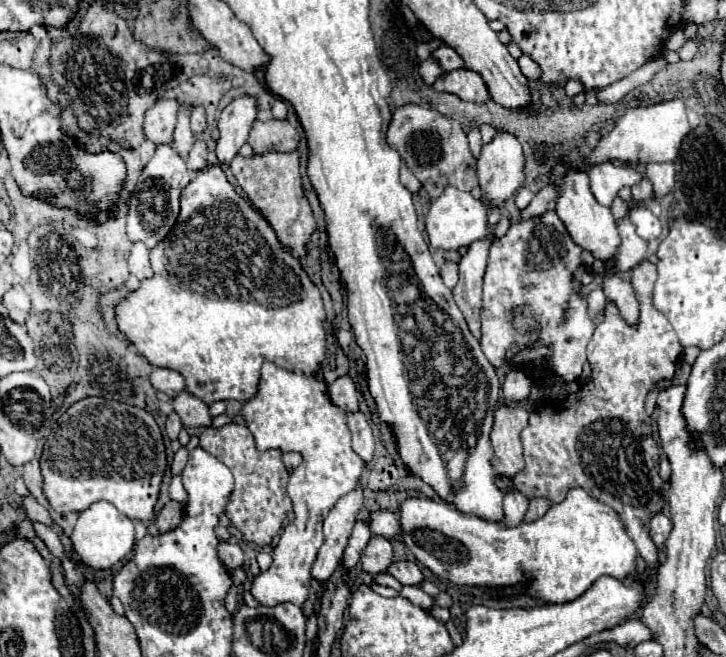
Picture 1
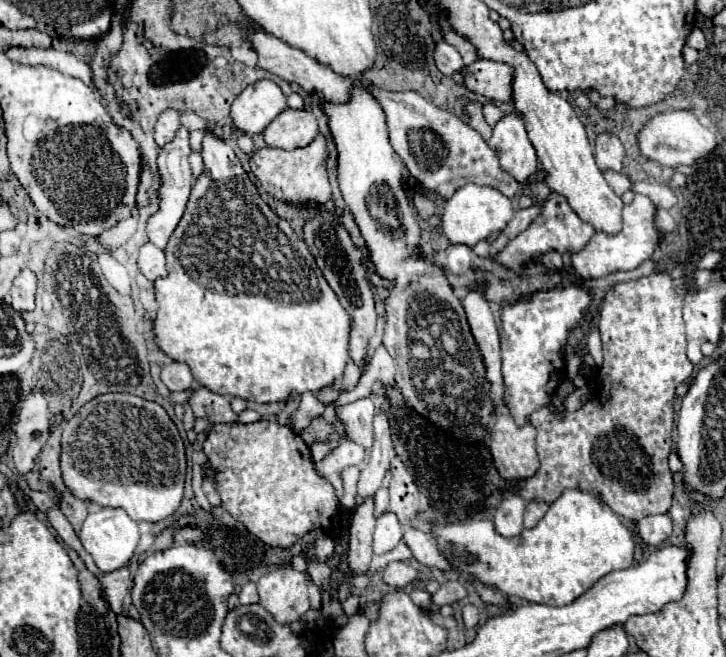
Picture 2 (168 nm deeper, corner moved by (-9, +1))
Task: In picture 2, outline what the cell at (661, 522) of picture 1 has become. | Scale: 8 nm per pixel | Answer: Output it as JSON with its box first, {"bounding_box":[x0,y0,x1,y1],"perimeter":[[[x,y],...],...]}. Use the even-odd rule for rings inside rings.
{"bounding_box":[636,515,672,545],"perimeter":[[[650,515],[636,523],[638,533],[646,545],[662,545],[672,533],[672,521],[668,515]]]}

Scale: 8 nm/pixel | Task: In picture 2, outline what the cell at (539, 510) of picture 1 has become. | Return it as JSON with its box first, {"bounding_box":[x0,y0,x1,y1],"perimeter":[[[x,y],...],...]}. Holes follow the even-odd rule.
{"bounding_box":[524,501,548,529],"perimeter":[[[530,501],[526,505],[526,513],[524,513],[524,527],[532,529],[544,517],[546,511],[548,511],[548,503],[544,503],[544,501]]]}

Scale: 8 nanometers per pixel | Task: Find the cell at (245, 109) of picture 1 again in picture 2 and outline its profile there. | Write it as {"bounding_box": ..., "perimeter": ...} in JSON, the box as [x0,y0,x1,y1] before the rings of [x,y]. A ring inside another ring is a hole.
{"bounding_box":[230,79,286,135],"perimeter":[[[260,79],[236,97],[230,117],[240,131],[254,135],[264,131],[264,127],[286,107],[286,95],[282,93],[280,85],[270,79]]]}

